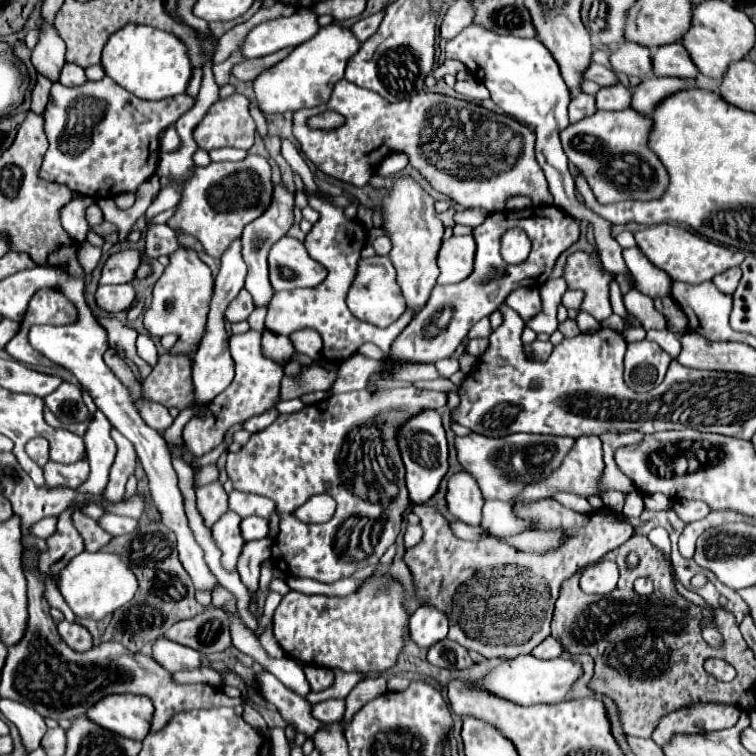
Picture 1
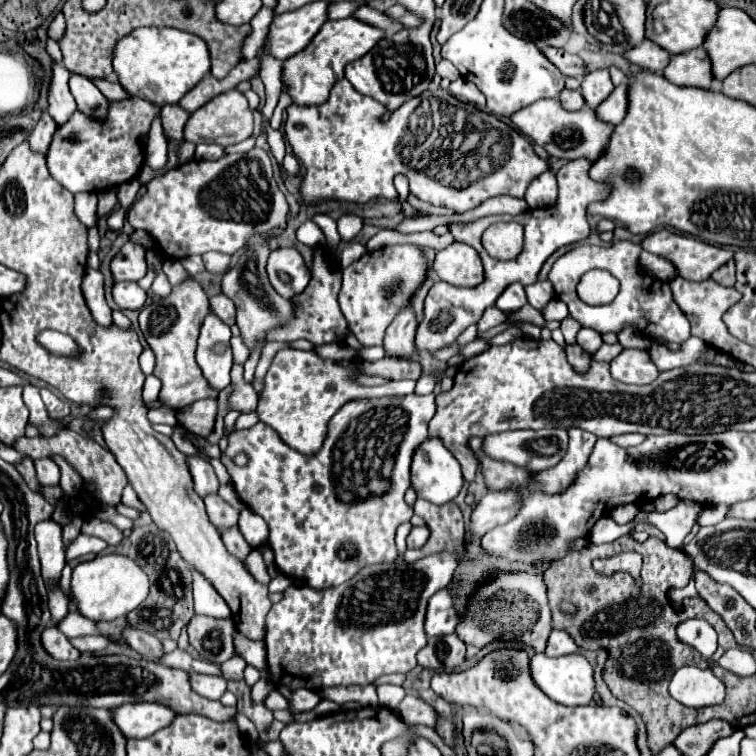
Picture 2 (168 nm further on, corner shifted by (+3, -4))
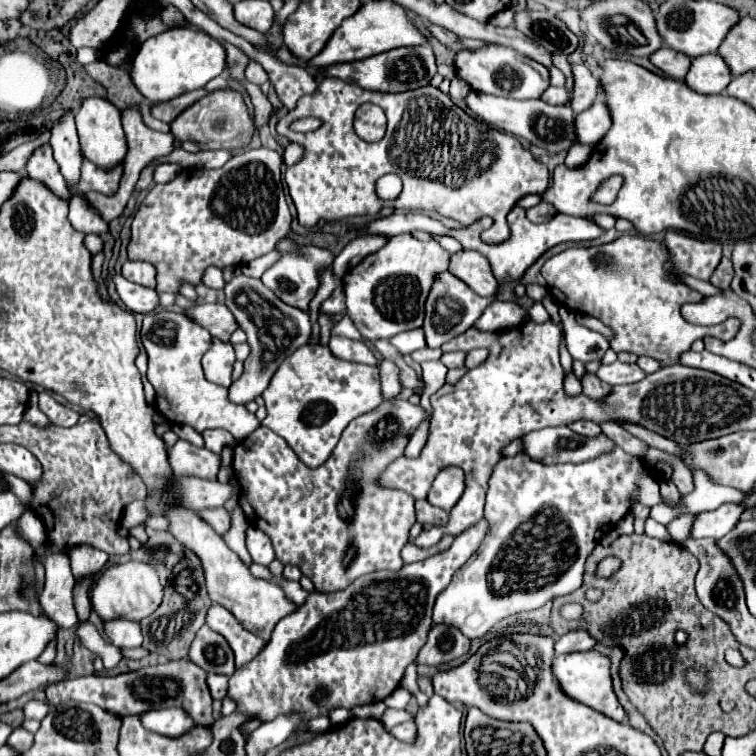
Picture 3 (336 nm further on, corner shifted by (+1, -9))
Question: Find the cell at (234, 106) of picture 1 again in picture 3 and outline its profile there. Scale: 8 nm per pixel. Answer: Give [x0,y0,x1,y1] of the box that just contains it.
[170,89,254,151]

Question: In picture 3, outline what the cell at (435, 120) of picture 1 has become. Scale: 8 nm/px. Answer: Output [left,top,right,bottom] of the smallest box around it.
[282,79,548,243]

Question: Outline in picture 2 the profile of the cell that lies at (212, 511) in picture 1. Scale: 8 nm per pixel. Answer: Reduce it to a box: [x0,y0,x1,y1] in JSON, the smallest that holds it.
[186,456,218,498]

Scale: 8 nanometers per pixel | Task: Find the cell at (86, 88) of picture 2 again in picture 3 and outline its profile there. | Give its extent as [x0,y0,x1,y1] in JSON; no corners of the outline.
[76,97,128,171]

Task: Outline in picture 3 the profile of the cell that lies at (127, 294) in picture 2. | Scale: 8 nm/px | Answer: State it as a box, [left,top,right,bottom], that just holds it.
[114,273,160,313]

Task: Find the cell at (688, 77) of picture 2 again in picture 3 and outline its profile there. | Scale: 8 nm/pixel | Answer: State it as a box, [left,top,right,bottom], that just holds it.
[686,55,732,93]

